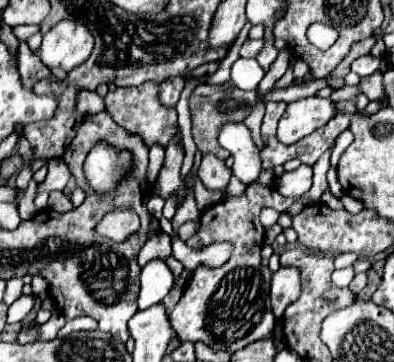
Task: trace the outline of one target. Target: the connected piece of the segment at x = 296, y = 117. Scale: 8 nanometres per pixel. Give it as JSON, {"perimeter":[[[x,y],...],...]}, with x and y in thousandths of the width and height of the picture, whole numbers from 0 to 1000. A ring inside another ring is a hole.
{"perimeter":[[[792,265],[792,271],[751,276],[731,287],[726,309],[716,315],[706,337],[701,381],[716,398],[741,398],[782,376],[782,365],[802,359],[802,348],[827,343],[838,326],[848,326],[848,315],[853,315],[848,282],[832,271]]]}

